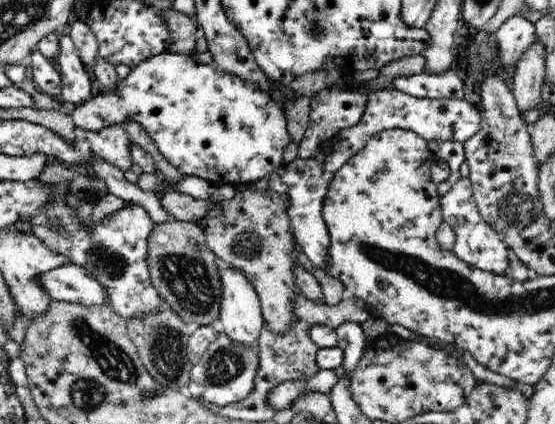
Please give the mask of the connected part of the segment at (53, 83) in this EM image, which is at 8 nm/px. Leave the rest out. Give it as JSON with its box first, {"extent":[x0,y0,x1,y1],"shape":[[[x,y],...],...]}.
{"extent":[28,48,62,98],"shape":[[[37,48],[28,57],[32,67],[33,84],[38,91],[54,98],[62,93],[62,77],[55,61],[46,58]]]}

